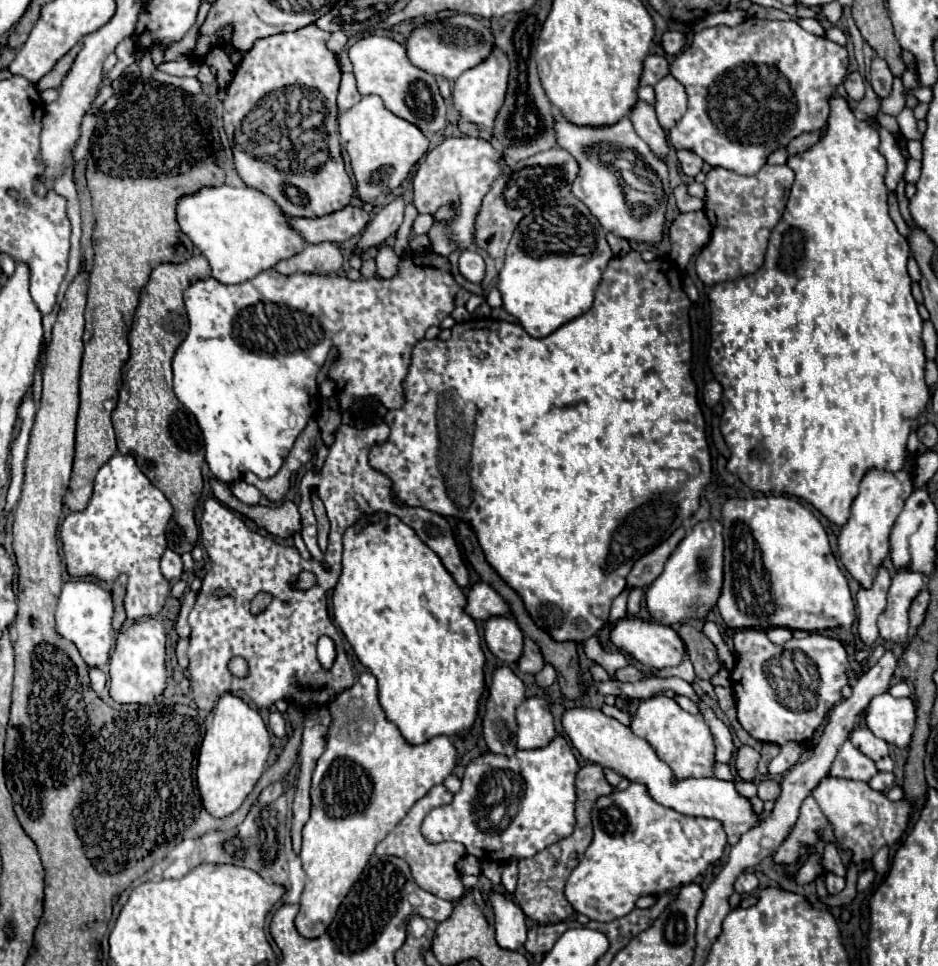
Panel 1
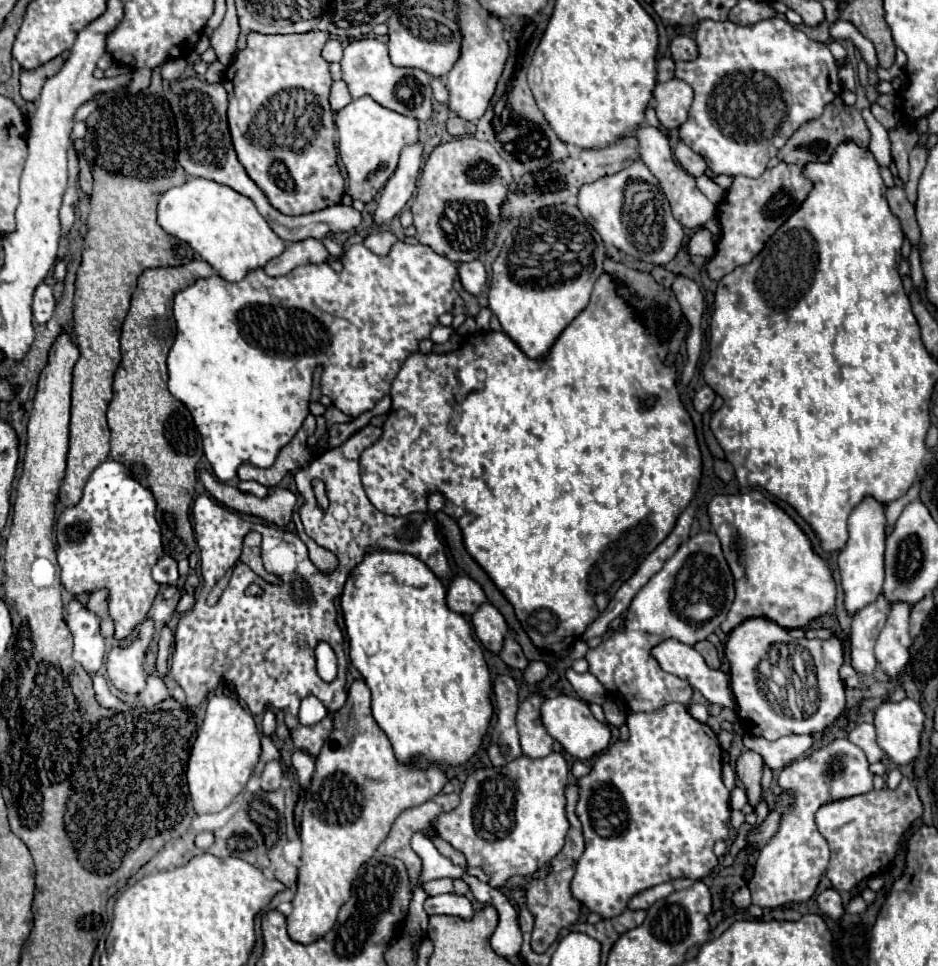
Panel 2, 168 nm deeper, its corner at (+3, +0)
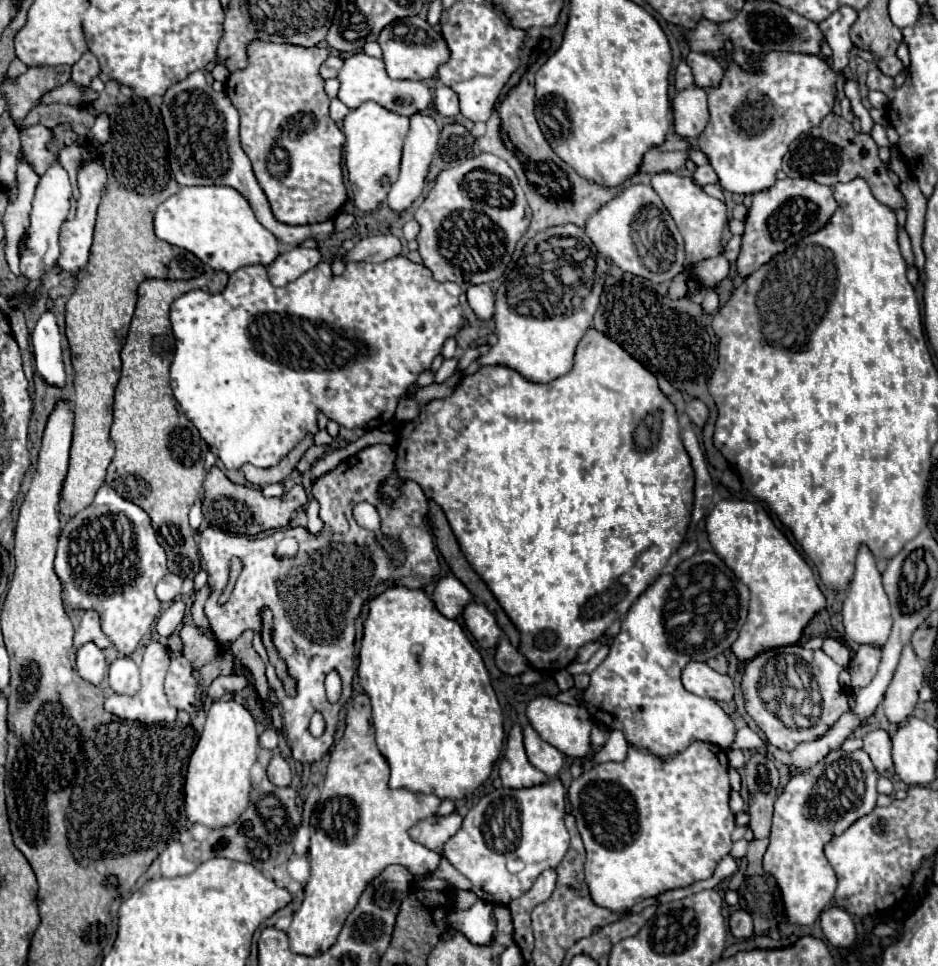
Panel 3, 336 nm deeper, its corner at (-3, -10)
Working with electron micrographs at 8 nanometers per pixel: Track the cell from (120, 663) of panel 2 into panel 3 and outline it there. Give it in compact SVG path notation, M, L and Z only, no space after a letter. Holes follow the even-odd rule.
M119 656L109 666L109 686L117 694L135 694L139 690L139 668L131 656Z

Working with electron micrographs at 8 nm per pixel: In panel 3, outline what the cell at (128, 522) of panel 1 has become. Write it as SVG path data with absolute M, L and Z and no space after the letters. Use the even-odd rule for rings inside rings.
M103 484L93 504L75 514L61 530L55 556L55 574L61 580L65 610L95 610L101 616L101 628L107 634L107 638L121 654L129 656L135 652L139 640L151 628L159 614L161 602L155 596L155 586L167 574L167 564L165 552L161 550L161 544L155 538L155 530L151 528L145 510L121 498L113 488Z

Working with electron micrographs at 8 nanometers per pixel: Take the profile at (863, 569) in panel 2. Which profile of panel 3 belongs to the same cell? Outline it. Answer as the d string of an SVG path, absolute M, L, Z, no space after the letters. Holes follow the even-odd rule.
M861 546L859 554L857 554L855 576L853 576L853 582L849 584L849 592L843 602L843 626L851 640L855 640L857 644L867 644L867 646L875 646L875 648L883 648L883 644L889 638L891 626L893 626L889 598L883 590L881 574L875 566L875 558L867 550L867 546Z

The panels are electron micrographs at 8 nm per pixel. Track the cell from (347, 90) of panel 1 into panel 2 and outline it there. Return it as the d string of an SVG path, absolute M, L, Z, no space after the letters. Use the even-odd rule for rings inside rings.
M343 80L333 82L333 86L331 86L331 98L329 98L331 108L337 112L337 110L341 110L343 106L347 106L351 100L353 100L353 98L351 98L351 94L349 94L347 84L345 84Z

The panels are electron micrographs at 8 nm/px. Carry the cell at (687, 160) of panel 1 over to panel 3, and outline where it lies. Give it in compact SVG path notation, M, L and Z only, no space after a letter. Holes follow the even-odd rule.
M705 164L705 166L697 166L695 174L693 174L693 180L699 184L699 186L705 186L705 184L717 184L717 174L713 170L711 164Z

